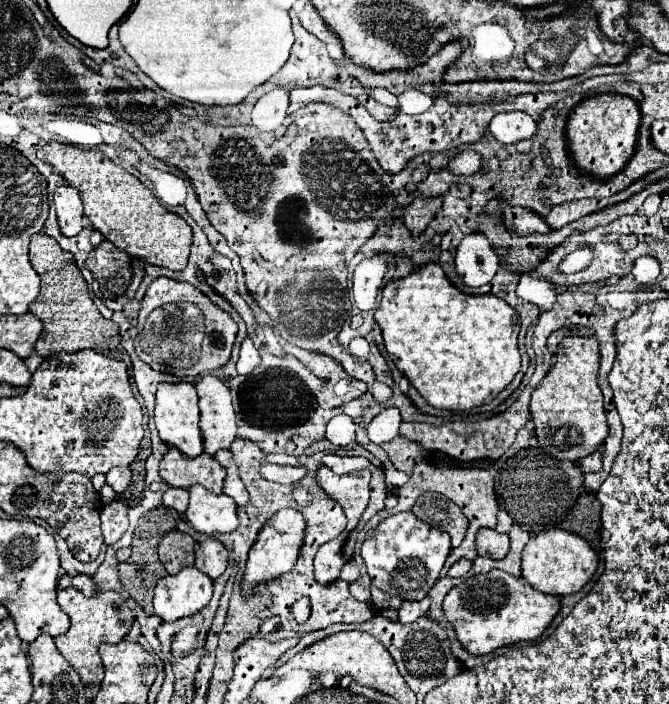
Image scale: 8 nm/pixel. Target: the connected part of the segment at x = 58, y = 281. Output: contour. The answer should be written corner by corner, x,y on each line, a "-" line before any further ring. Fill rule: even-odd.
40,232
40,234
34,234
30,240
30,262
42,280
40,294
30,304
30,312
36,314
40,318
40,322
44,324
44,332
40,334
40,338
36,342
36,352
42,358
46,358
46,356
50,356
54,352
62,352
62,350
68,354
74,354
78,350
92,348
98,354
122,360
124,364
130,366
130,356
122,350
118,326
114,326
114,322
106,320
94,306
90,294
88,294
86,280
82,278
82,274
74,262
74,256
70,252
62,250
54,238

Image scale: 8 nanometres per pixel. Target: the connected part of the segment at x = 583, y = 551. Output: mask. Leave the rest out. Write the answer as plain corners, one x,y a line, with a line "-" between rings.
550,528
536,534
526,546
522,554
522,576
530,582
532,588
546,592
546,594
576,594
582,590
598,570
600,560
592,546
578,534
562,530
562,528

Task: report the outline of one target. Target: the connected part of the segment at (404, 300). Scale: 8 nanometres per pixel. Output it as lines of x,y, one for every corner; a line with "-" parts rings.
430,262
422,268
418,268
416,272
408,274
406,278
400,278
400,280
394,280
394,282
388,282
382,290
382,300
380,300
380,308
374,312
374,320
380,324
382,328
382,336
384,336
384,346
386,346
386,352
388,356
392,358
392,362
396,364
396,368
410,380
410,384
420,392
420,396
434,408
440,408
440,410
470,410
474,406
484,406
484,404
490,404
512,380
514,376
518,374
520,370
520,352
518,352
518,332
520,332
520,318
516,314
516,310
512,306
508,306
502,298
496,298
492,294
482,294
482,296
468,296
468,294
462,294
454,284
450,284
450,280
446,278
444,270

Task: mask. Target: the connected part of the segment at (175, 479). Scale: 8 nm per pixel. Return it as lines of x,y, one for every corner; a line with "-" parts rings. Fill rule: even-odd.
170,448
158,466
160,478
168,486
190,488
194,484
202,484
214,494
222,494
222,484
226,478
226,470
210,456
200,454
198,458
186,458
178,448

